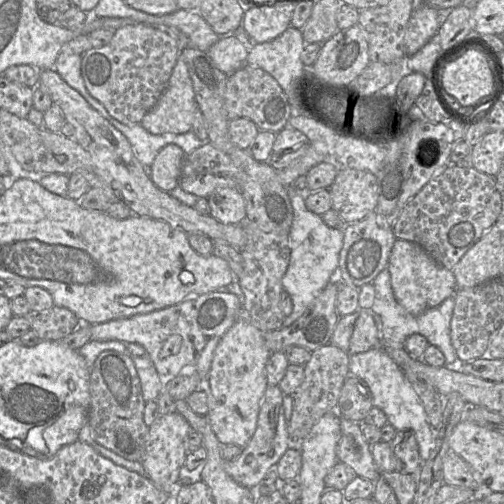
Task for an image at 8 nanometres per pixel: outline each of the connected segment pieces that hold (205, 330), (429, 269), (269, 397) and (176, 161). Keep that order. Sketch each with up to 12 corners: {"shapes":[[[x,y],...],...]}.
{"shapes":[[[209,292],[93,324],[142,345],[163,379],[206,379],[241,297]],[[396,239],[388,262],[397,302],[410,314],[456,289],[452,271]],[[268,385],[254,434],[224,471],[255,491],[293,441],[284,394]],[[174,144],[164,146],[148,168],[152,182],[170,192],[185,159]]]}

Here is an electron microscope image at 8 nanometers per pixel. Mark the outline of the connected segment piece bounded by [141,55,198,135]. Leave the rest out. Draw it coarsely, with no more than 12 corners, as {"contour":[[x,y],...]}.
{"contour":[[178,55],[141,125],[155,135],[191,131],[197,109]]}

